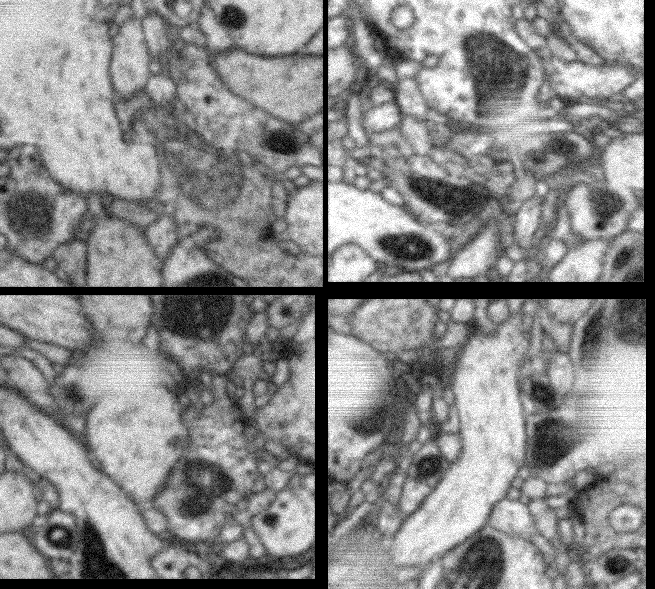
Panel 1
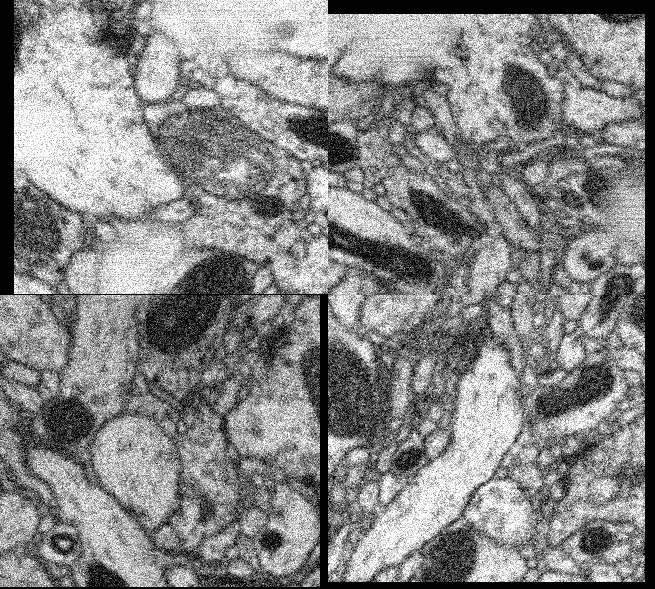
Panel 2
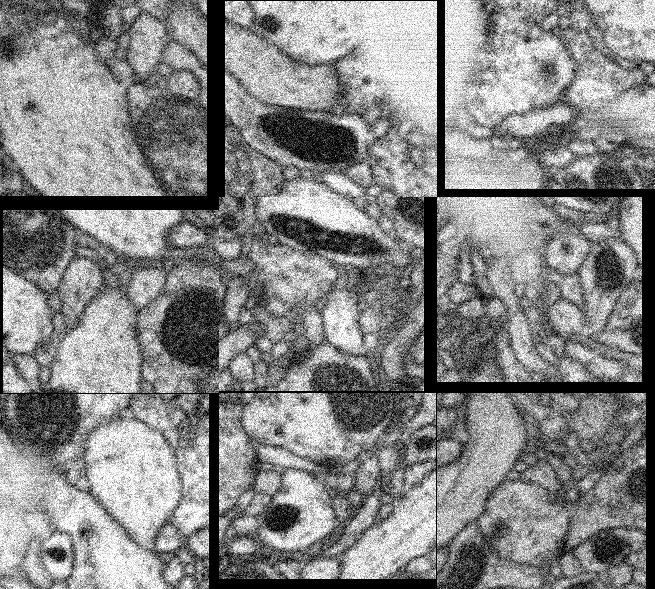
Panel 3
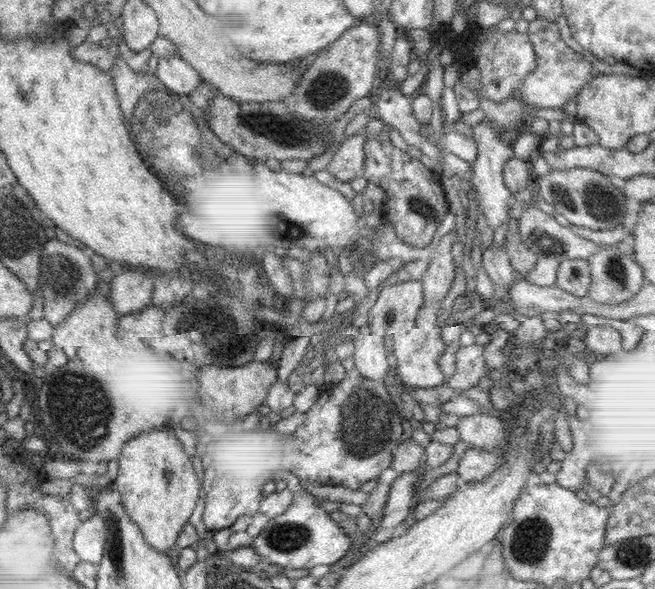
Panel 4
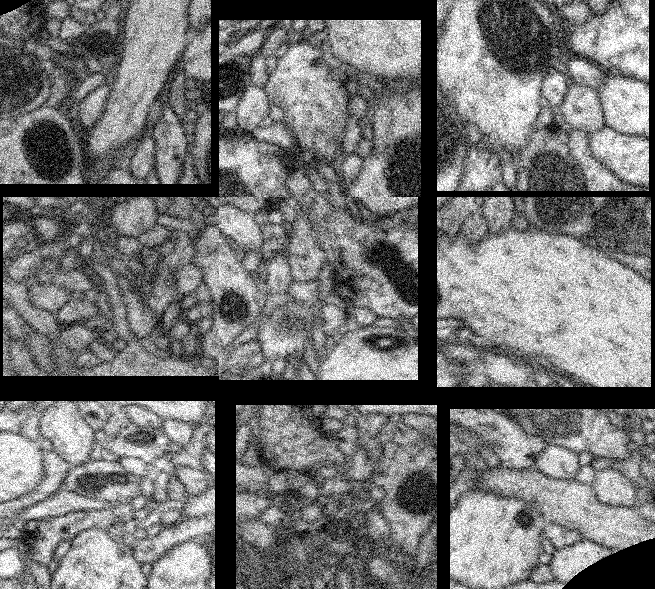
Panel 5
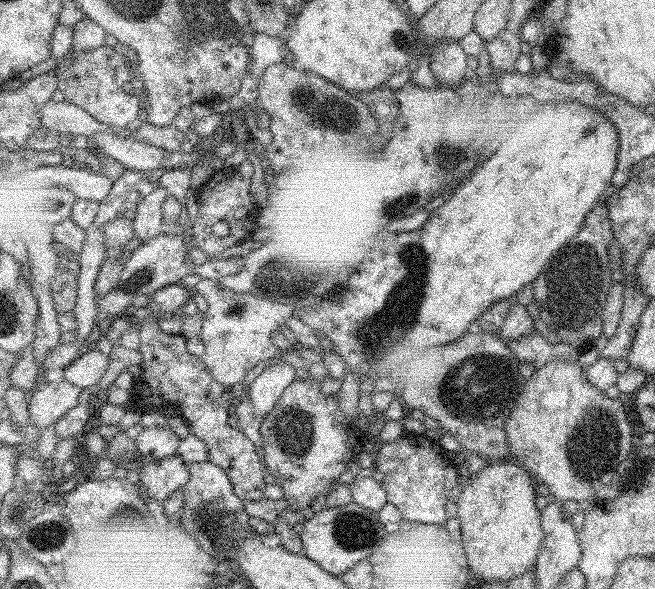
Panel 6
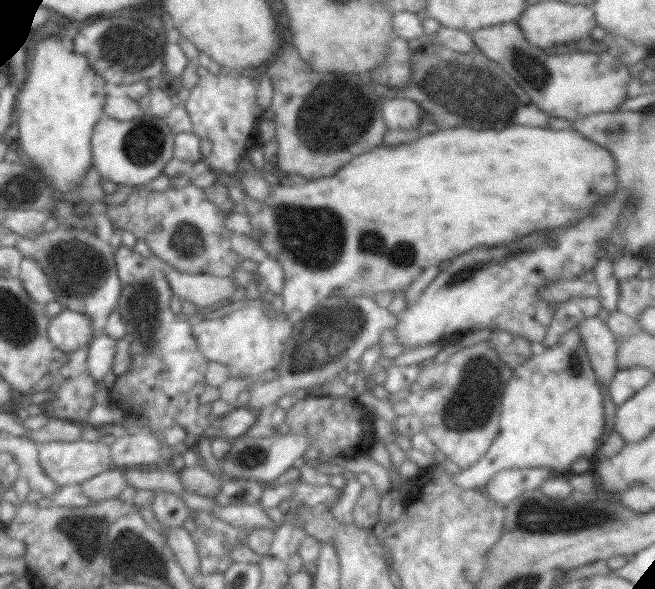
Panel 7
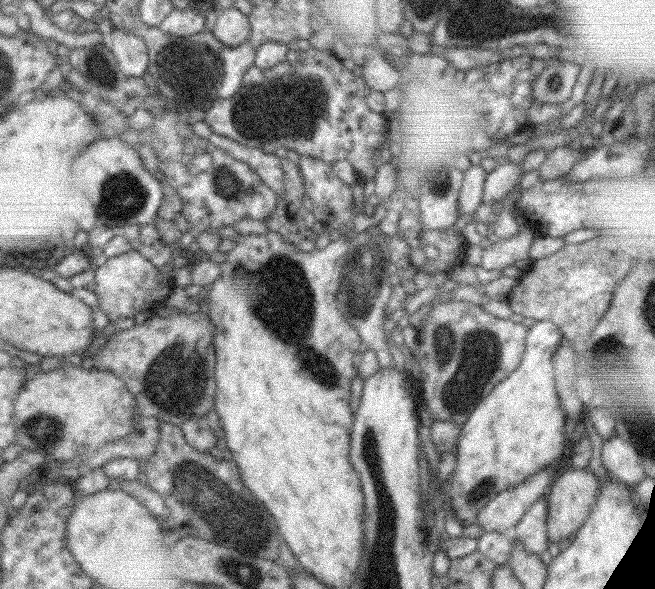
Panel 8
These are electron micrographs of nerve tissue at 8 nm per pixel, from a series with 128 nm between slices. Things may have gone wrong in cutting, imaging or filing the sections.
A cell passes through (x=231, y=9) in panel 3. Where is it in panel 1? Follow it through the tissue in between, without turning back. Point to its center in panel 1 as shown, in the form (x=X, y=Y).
(x=217, y=39)

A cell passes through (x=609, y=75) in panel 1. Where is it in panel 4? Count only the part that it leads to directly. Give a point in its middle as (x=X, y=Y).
(x=558, y=72)

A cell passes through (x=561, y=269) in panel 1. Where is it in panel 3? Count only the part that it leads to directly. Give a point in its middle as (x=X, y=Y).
(x=567, y=320)

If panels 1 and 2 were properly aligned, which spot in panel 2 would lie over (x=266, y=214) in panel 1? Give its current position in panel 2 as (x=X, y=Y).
(x=290, y=197)

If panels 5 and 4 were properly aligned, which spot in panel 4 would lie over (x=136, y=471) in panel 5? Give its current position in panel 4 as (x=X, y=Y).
(x=553, y=205)

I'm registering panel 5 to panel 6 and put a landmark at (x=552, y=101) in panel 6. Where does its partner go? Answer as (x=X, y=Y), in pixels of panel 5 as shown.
(x=623, y=380)

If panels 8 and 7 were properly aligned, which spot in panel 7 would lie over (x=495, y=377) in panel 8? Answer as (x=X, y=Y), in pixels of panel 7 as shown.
(x=491, y=415)

